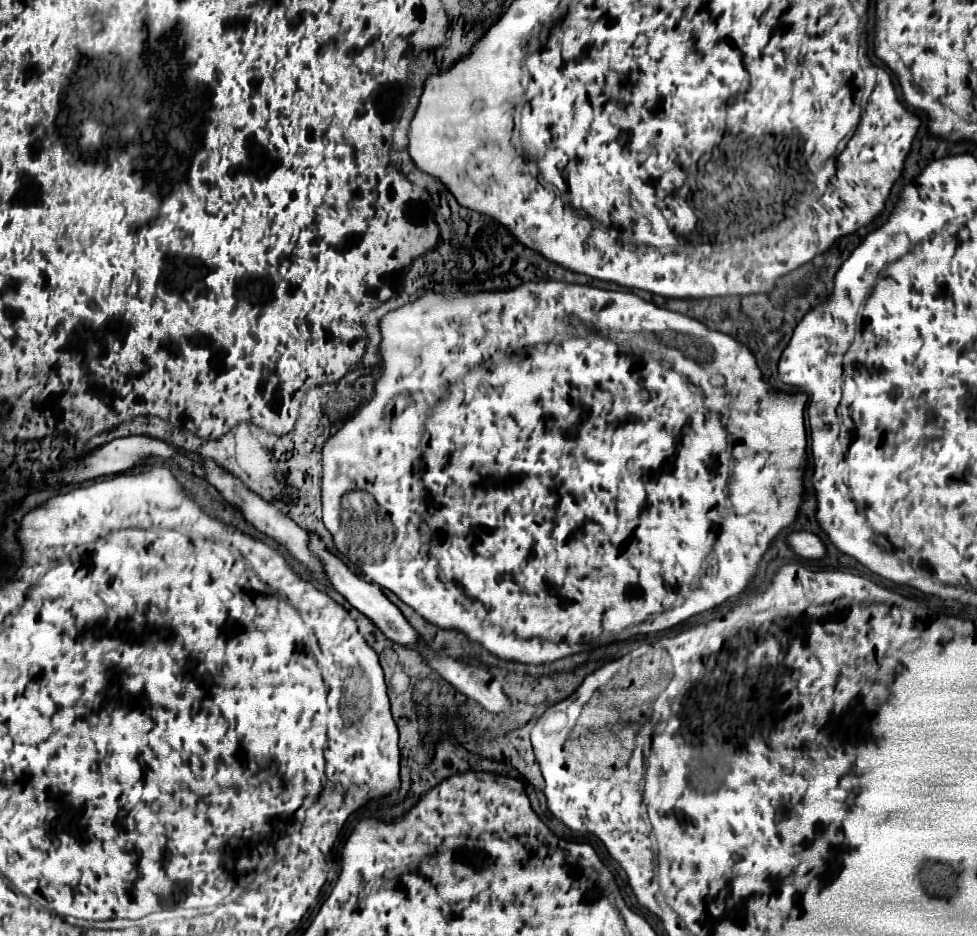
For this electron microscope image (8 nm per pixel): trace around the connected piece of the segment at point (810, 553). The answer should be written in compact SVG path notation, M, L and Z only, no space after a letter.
M794 531L786 535L786 541L790 549L798 557L804 557L804 559L820 559L826 553L822 541L814 533L808 533L808 531Z

